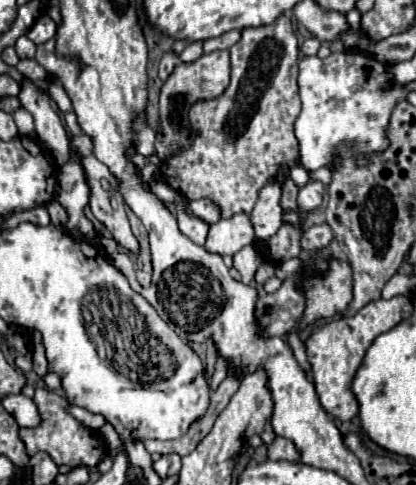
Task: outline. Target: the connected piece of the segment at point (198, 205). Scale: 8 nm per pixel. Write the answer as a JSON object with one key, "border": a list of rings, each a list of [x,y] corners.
{"border":[[[196,199],[186,203],[186,213],[202,219],[208,225],[214,225],[220,219],[220,209],[210,199]]]}

